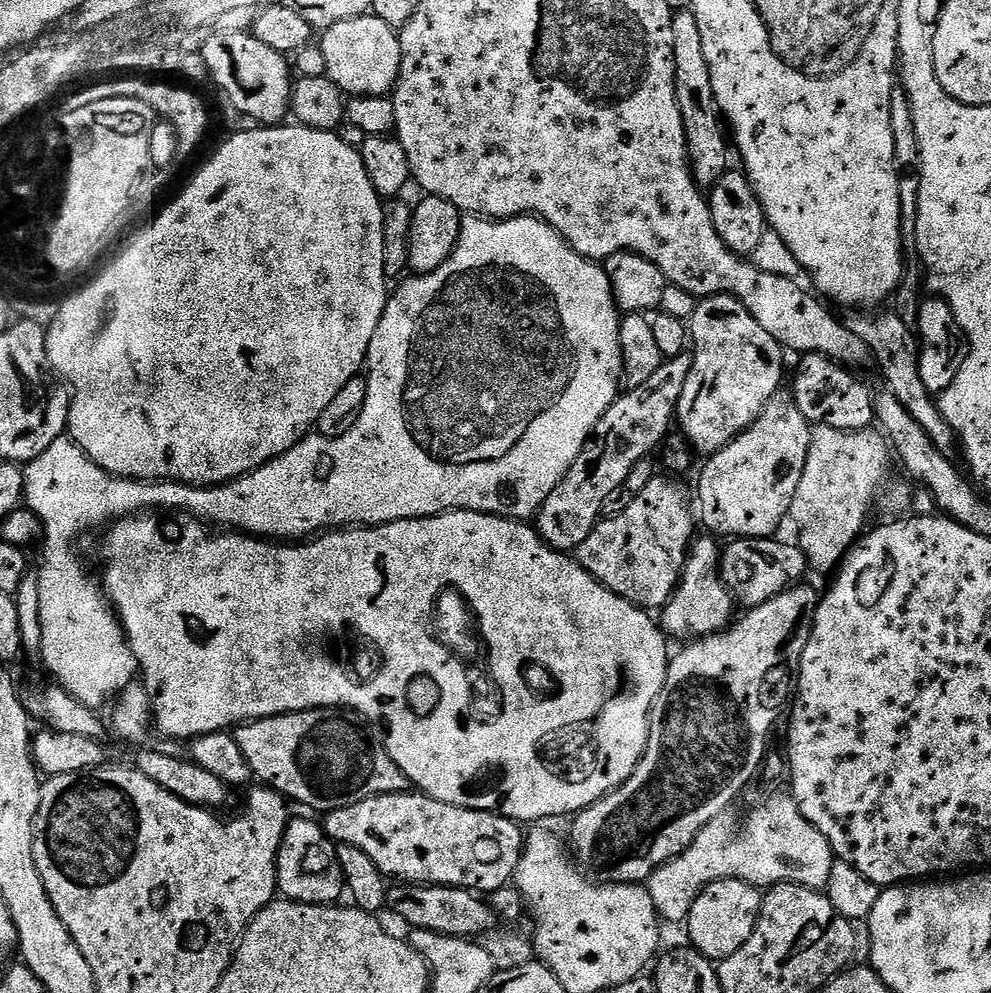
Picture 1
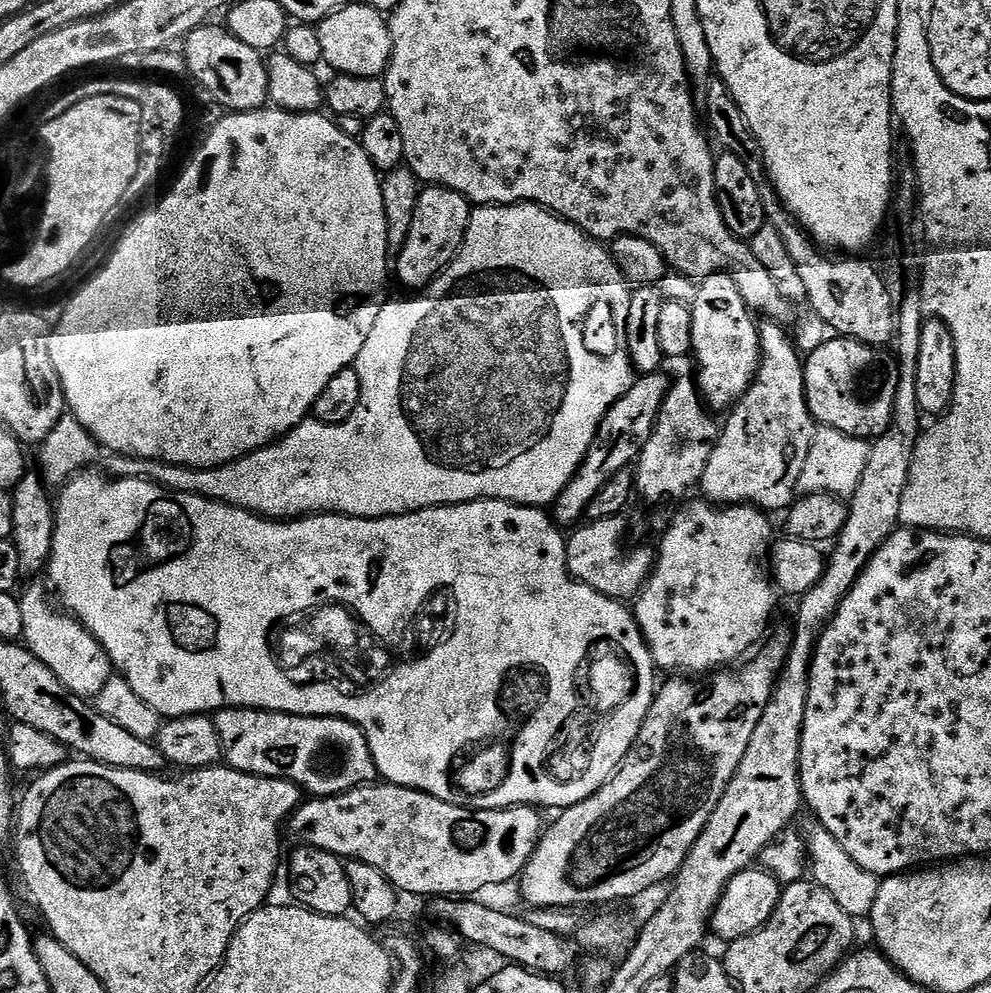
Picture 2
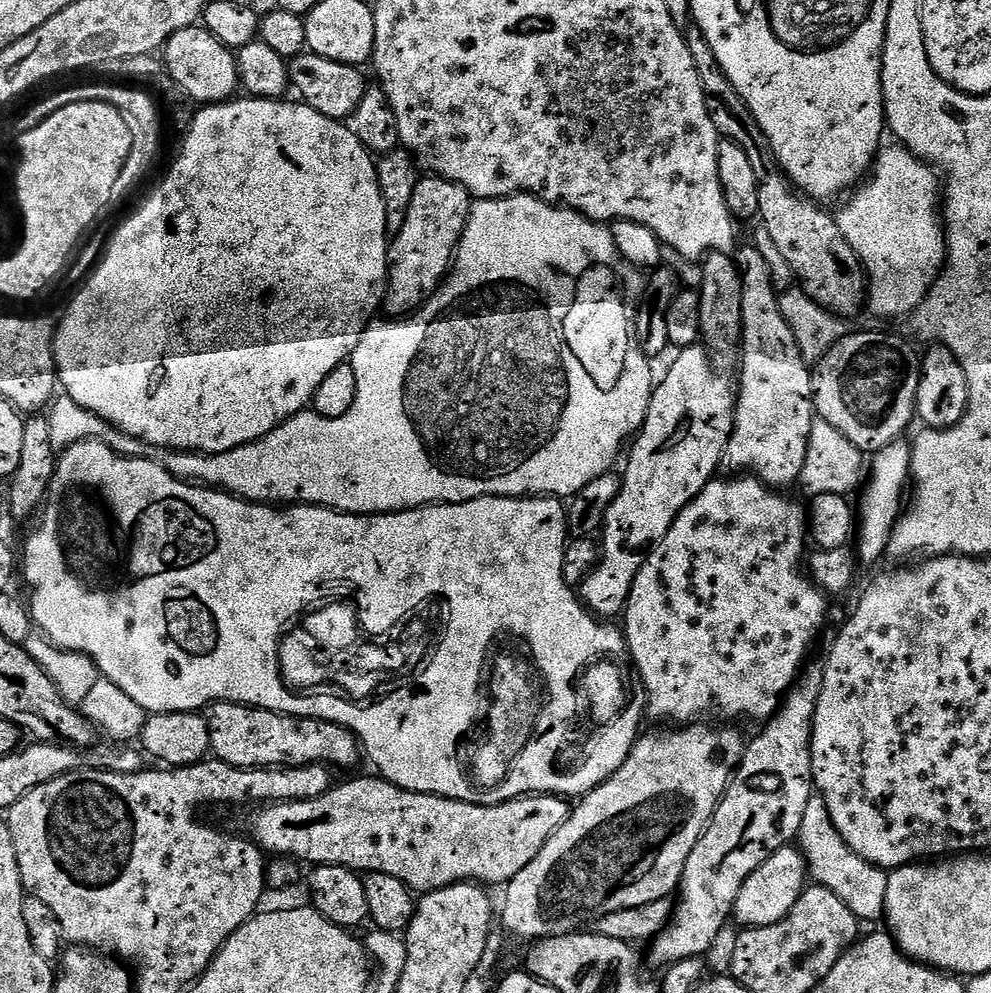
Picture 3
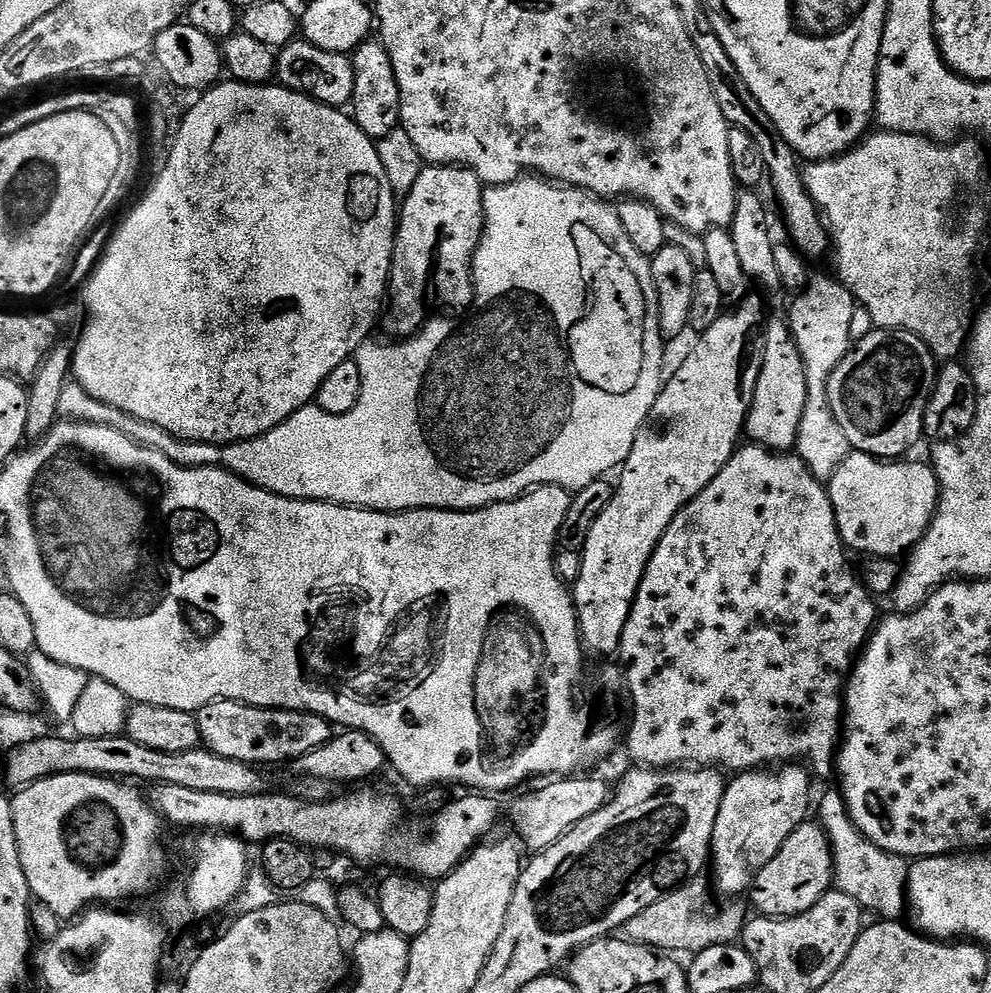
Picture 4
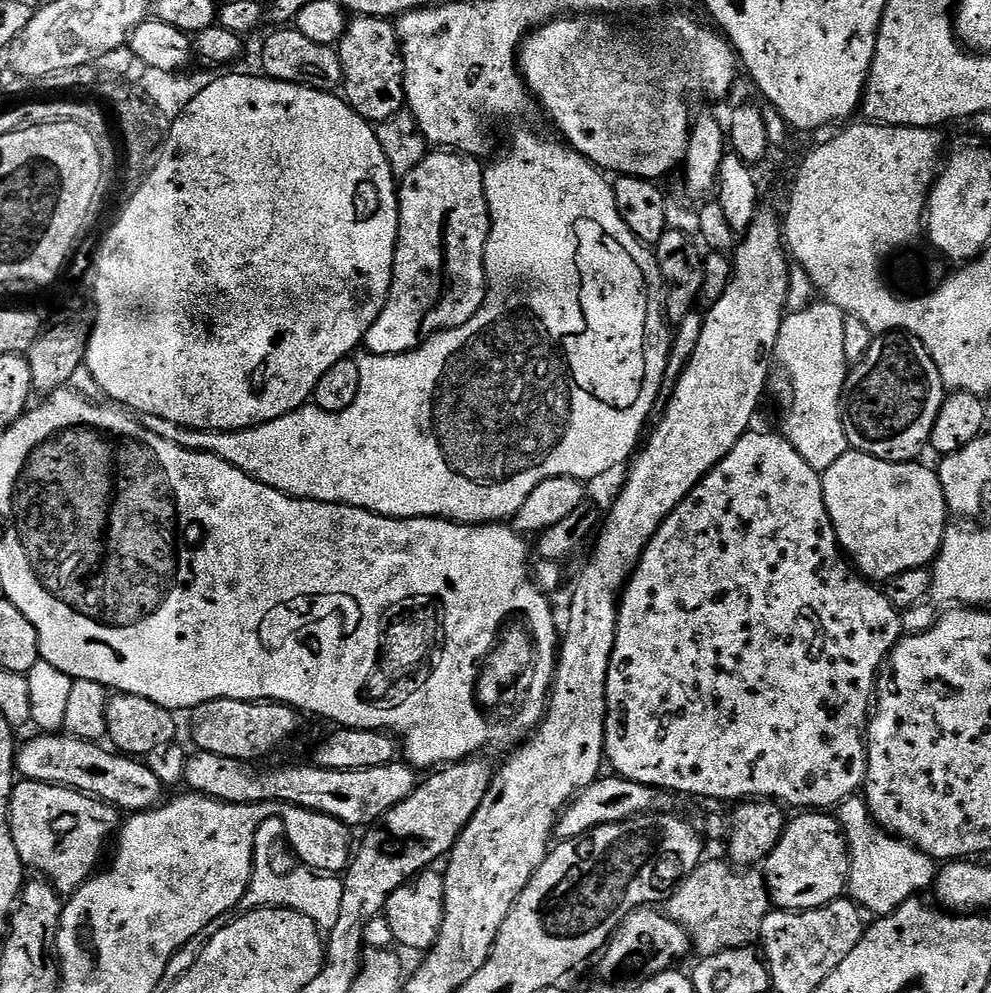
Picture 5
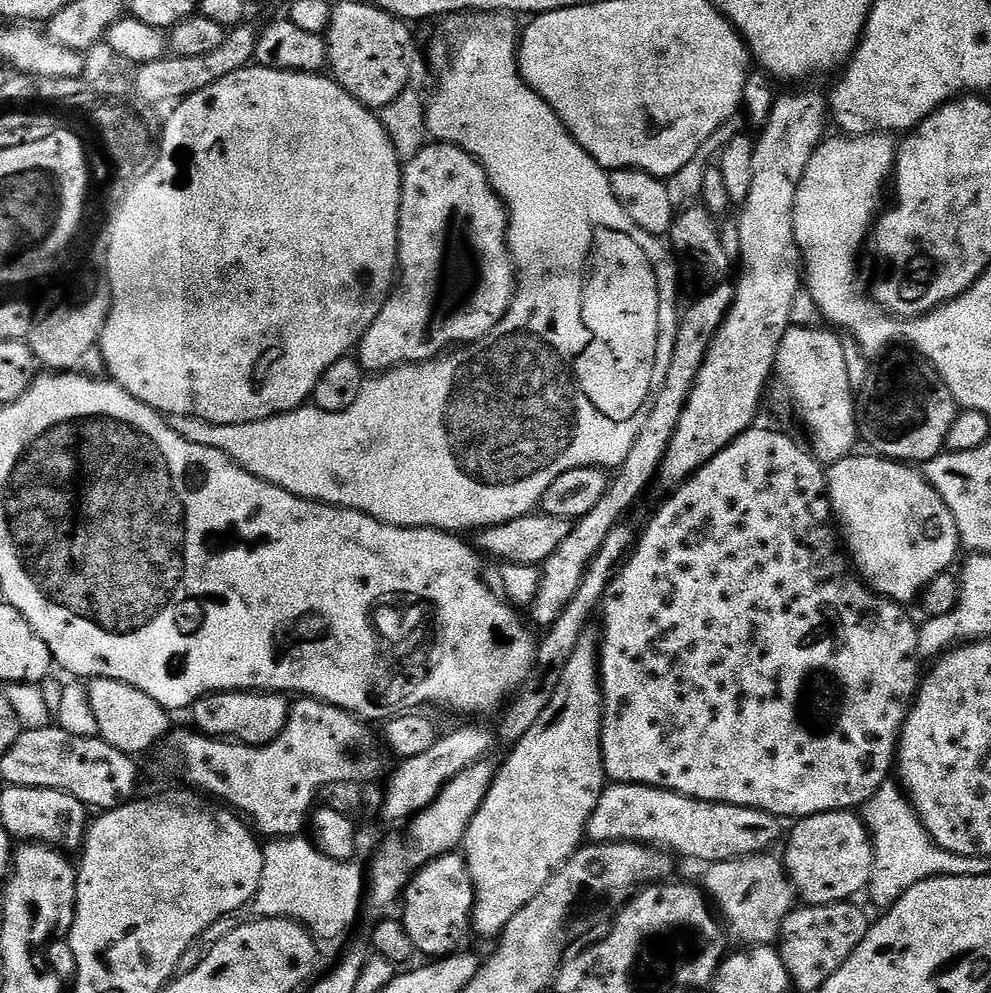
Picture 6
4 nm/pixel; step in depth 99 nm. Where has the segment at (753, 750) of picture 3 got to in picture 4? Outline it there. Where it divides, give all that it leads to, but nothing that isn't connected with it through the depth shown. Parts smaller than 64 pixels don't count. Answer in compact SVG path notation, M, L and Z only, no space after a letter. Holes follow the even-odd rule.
M789 762L783 766L768 766L763 770L741 772L727 781L722 806L718 806L718 818L714 822L712 848L710 851L710 872L716 879L716 888L724 898L740 898L747 893L756 876L782 850L782 842L794 834L798 825L805 823L808 812L808 776L803 767Z

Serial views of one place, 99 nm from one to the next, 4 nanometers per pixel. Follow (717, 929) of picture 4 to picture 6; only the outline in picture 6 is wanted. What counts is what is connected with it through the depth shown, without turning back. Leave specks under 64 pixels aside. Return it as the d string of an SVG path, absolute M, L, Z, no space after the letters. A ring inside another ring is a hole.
M772 854L739 856L733 860L709 864L703 869L703 891L718 909L719 919L727 935L731 939L733 936L740 946L775 945L782 922L794 911L798 900L792 881L784 871L781 857L768 855Z

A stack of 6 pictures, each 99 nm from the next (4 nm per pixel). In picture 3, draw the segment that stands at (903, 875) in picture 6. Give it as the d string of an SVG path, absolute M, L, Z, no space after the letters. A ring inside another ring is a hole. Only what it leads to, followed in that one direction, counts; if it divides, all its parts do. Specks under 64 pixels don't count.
M818 794L812 795L810 802L806 802L806 814L802 814L802 826L796 840L808 865L809 877L819 887L838 895L859 921L878 922L883 919L887 871L866 862L846 846L826 810L826 802Z

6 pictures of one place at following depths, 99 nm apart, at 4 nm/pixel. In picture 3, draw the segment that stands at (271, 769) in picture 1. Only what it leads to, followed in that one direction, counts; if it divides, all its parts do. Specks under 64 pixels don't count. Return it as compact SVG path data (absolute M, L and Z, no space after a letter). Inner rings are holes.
M210 704L206 709L210 726L211 755L217 760L233 764L235 768L293 768L307 764L323 764L336 768L352 768L362 760L362 745L356 733L329 720L314 720L307 716L286 716L282 712L267 712L264 708L250 708L247 704Z

